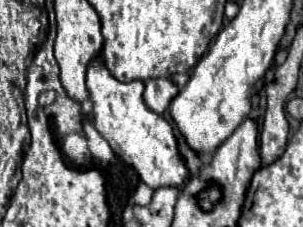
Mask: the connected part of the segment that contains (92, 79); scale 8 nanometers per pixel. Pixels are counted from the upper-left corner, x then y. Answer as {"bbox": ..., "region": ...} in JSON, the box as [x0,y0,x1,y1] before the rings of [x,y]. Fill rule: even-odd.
{"bbox":[87,58,191,190],"region":[[[97,58],[87,68],[87,88],[93,102],[93,126],[97,132],[109,142],[111,150],[129,166],[137,170],[141,180],[157,190],[167,186],[181,186],[185,180],[191,178],[189,168],[179,154],[177,138],[173,136],[171,124],[151,112],[143,102],[143,82],[135,80],[129,84],[123,84],[115,80],[109,70],[103,64],[103,58]]]}

